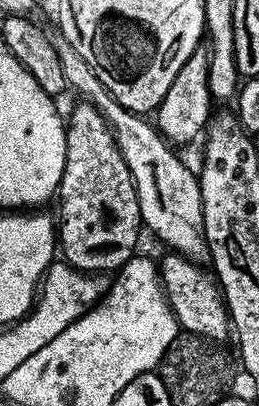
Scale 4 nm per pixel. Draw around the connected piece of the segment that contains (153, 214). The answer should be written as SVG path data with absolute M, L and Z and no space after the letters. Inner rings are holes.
M63 39L56 41L59 63L63 65L63 78L70 89L78 92L82 101L94 104L109 123L115 142L119 146L119 154L123 154L123 162L127 162L127 170L131 170L131 178L135 182L135 190L139 198L139 214L142 225L149 228L162 240L166 249L188 256L190 260L204 261L209 255L209 247L205 241L203 226L203 202L201 201L201 181L198 173L193 172L176 156L168 140L149 124L144 115L129 112L113 97L95 78L95 70L87 66L87 62L75 51L71 42Z

